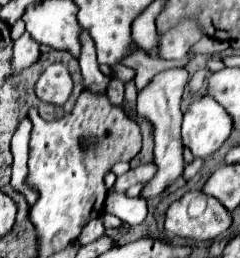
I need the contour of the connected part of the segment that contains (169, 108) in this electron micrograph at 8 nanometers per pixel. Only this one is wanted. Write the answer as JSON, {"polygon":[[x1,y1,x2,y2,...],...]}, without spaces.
{"polygon":[[185,67,177,69,165,69,153,77,153,81,139,93,137,97,137,115,147,119,153,125,153,139,155,139,155,149,153,149,153,163,157,165,155,177,143,185,141,195,143,199,155,199,159,197,167,187,171,187,185,169,185,159,183,159,183,141,181,141,181,95,183,89,189,81,189,73]]}

